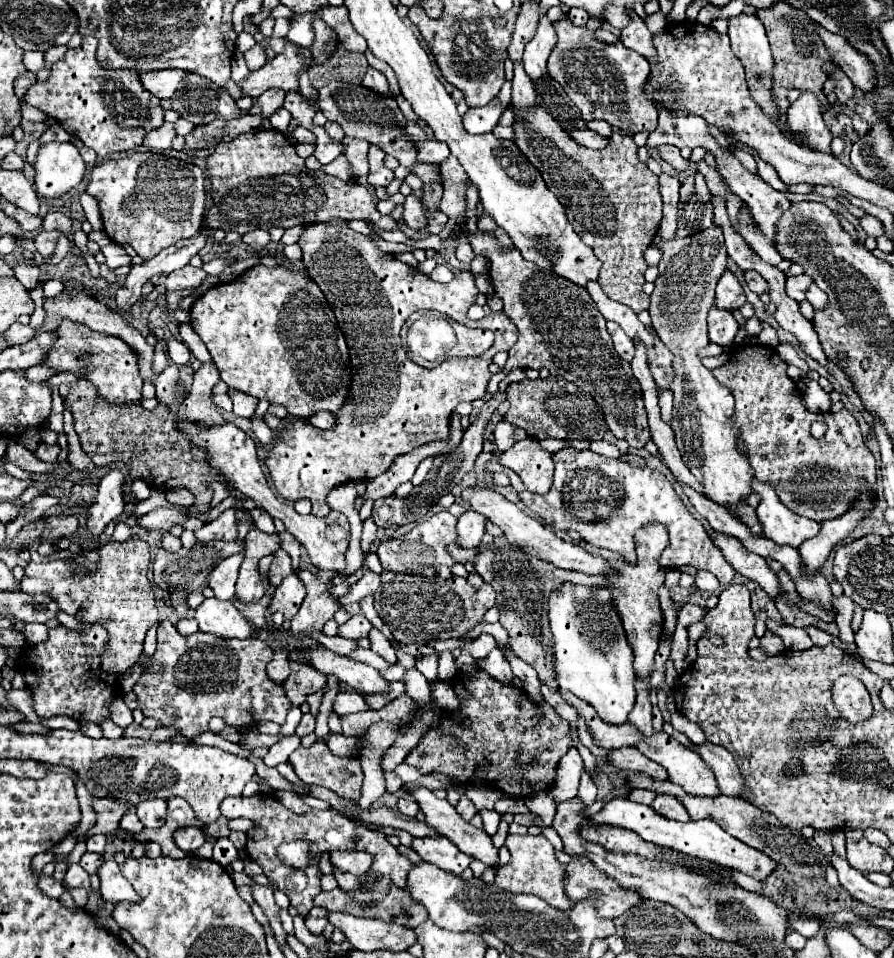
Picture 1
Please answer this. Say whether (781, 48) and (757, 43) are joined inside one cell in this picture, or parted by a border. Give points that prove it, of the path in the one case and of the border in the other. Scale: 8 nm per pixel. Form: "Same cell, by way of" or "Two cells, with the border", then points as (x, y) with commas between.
Two cells, with the border (756, 14), (756, 17), (760, 19), (765, 27), (774, 58), (773, 96), (780, 108), (780, 119), (784, 123), (788, 123)

